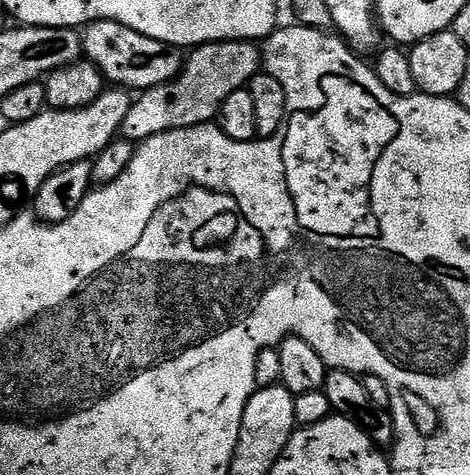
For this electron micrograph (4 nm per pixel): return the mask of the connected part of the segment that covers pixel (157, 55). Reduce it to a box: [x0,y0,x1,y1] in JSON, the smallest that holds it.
[83,20,183,92]

